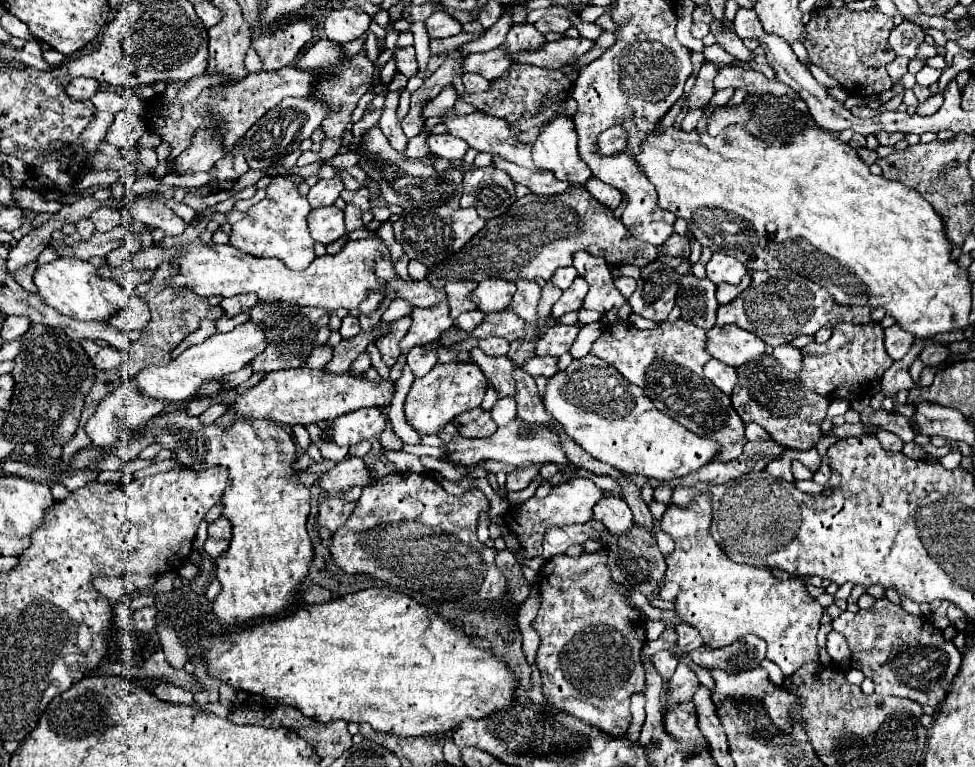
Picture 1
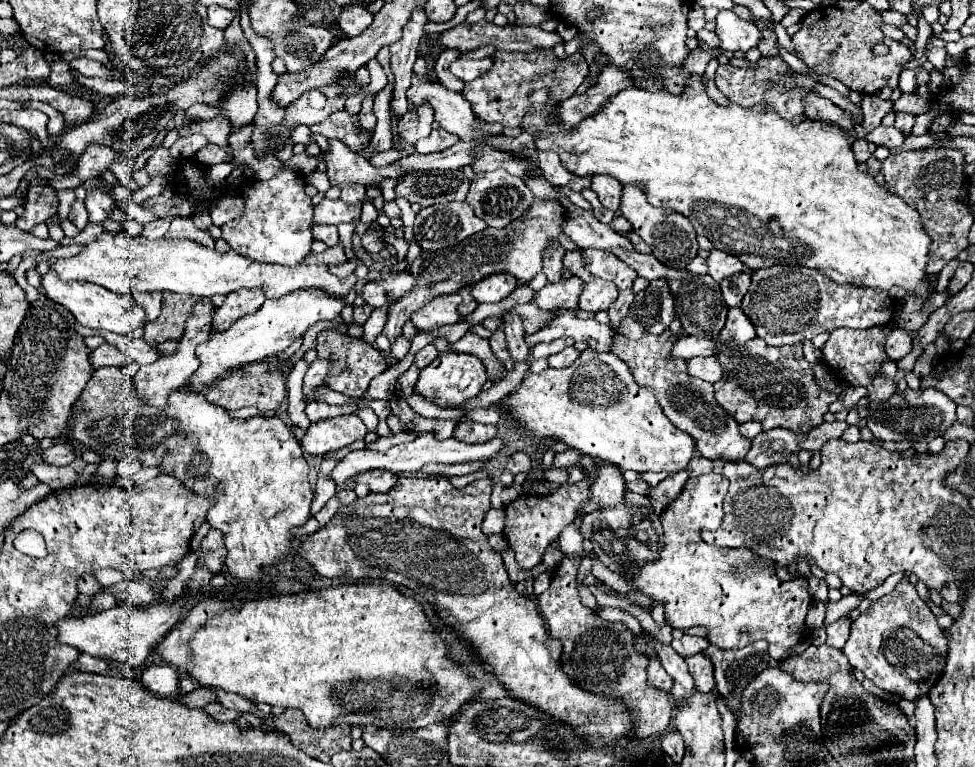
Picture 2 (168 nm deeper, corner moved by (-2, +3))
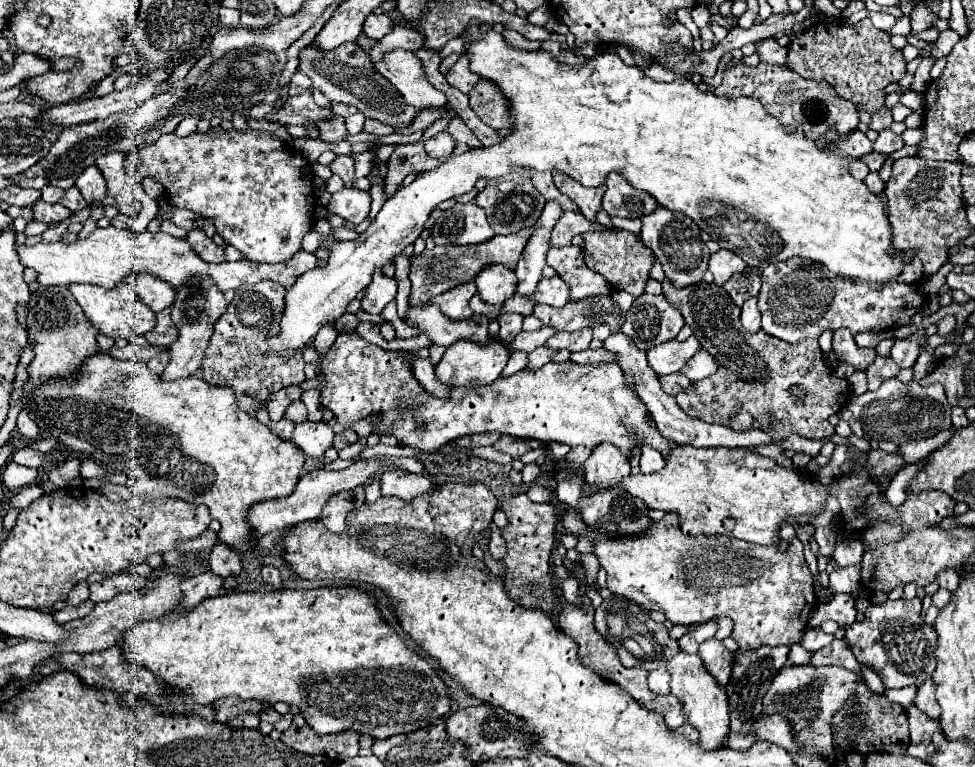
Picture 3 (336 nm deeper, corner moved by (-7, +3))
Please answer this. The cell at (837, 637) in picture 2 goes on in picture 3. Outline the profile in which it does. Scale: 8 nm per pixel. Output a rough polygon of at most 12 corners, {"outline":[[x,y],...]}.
{"outline":[[837,593],[815,607],[815,617],[827,617],[841,629],[855,623],[855,599]]}

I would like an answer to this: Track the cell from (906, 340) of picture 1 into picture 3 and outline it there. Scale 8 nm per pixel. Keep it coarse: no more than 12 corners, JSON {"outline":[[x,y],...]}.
{"outline":[[895,339],[891,357],[901,369],[913,367],[921,347]]}

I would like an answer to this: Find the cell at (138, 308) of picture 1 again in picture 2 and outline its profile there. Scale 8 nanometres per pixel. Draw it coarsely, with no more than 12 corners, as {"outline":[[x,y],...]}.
{"outline":[[160,291],[132,293],[136,303],[146,311],[146,319],[160,315]]}

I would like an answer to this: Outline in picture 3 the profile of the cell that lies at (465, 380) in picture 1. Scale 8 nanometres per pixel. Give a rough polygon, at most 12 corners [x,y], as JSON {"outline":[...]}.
{"outline":[[499,339],[481,347],[457,341],[435,375],[473,389],[501,375],[509,349]]}

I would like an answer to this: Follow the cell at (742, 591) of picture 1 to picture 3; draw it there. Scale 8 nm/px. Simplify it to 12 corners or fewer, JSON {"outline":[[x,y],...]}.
{"outline":[[593,529],[607,589],[673,625],[727,615],[741,651],[799,643],[803,543]]}

